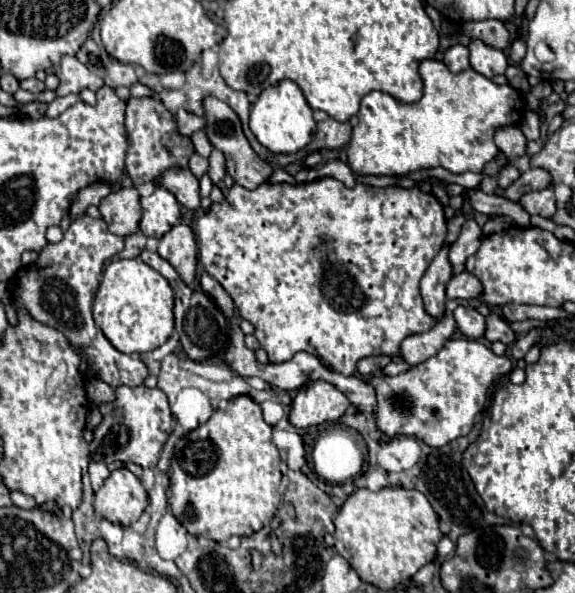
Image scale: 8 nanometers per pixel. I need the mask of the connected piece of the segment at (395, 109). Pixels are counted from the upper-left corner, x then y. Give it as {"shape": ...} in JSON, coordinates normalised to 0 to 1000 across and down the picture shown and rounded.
{"shape":[[[737,101],[737,105],[730,105],[729,125],[734,138],[737,138],[737,162],[734,162],[727,172],[720,172],[720,175],[703,175],[703,172],[682,165],[682,162],[671,159],[671,155],[643,155],[643,159],[637,159],[637,162],[630,165],[626,189],[623,189],[623,209],[619,209],[616,219],[612,219],[612,236],[609,236],[609,246],[605,246],[605,277],[609,277],[609,283],[612,283],[616,293],[696,297],[696,293],[713,293],[713,290],[723,290],[723,287],[734,287],[734,283],[762,283],[762,280],[769,280],[769,283],[776,283],[776,287],[783,287],[783,290],[790,290],[790,293],[803,293],[803,290],[814,290],[814,287],[835,290],[835,287],[842,283],[842,277],[852,273],[852,270],[859,270],[859,263],[866,260],[866,250],[863,250],[863,243],[859,243],[859,219],[863,219],[866,212],[901,209],[904,199],[908,199],[908,162],[904,162],[890,145],[883,145],[883,142],[866,145],[866,142],[859,142],[852,132],[845,132],[842,125],[835,125],[835,121],[828,121],[828,118],[821,118],[821,115],[807,118],[807,125],[786,125],[786,121],[772,111],[772,105],[762,105],[762,101]]]}

